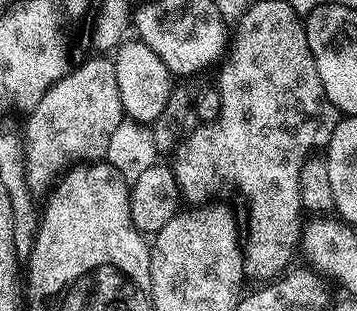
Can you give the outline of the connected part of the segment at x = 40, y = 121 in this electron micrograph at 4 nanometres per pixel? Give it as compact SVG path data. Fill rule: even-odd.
M105 55L95 56L60 77L28 114L29 123L23 129L26 173L35 191L48 190L62 173L78 163L100 162L111 147L111 137L126 120L113 61Z

